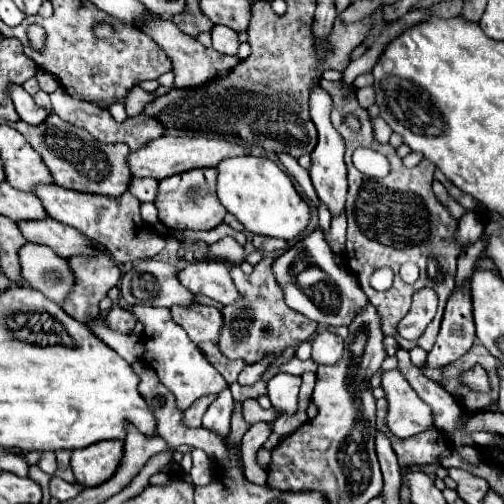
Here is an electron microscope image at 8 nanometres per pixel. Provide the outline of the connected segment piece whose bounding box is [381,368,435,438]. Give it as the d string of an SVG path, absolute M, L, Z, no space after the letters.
M397 368L381 372L381 388L389 400L389 414L385 420L395 436L409 438L435 426L431 408L419 400L407 378L403 378Z

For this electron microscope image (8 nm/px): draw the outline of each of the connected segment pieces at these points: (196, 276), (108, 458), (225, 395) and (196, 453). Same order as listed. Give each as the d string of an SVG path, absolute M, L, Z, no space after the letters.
M199 262L189 264L177 274L179 282L189 288L191 292L199 292L209 296L211 300L219 304L231 304L241 298L239 290L235 288L229 270L223 266L223 262Z
M95 442L83 450L71 450L71 468L81 486L99 486L117 470L121 456L123 442Z
M225 388L217 394L215 402L211 402L211 406L207 408L207 412L203 416L203 426L221 434L223 438L227 438L231 412L233 412L233 396L231 396L231 390Z
M193 450L193 468L189 472L191 482L195 486L207 486L213 482L213 468L211 468L211 460L207 458L207 454L203 450Z

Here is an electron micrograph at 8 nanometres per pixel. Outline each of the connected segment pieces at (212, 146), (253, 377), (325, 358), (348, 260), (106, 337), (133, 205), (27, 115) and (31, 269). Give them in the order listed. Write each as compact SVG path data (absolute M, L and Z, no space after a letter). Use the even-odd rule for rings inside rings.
M161 136L155 138L151 142L147 142L145 146L141 146L141 150L133 150L127 154L127 166L133 174L133 178L155 178L155 180L163 180L193 168L209 168L209 166L217 166L223 158L231 158L231 156L243 156L249 154L245 146L227 142L223 138L187 138L187 136Z
M267 354L265 358L263 358L263 362L259 362L259 364L249 364L241 374L239 374L239 384L255 384L257 380L261 380L261 376L263 376L263 372L269 368L269 364L271 364L271 360L273 360L273 354Z
M323 330L315 340L313 340L313 352L311 360L315 364L335 364L343 358L343 338Z
M321 80L321 86L333 98L331 122L347 144L345 164L347 164L347 170L349 170L349 196L347 196L345 264L351 272L355 272L363 292L367 294L367 298L371 298L371 302L379 310L383 334L393 336L399 342L401 348L411 350L413 346L421 346L423 350L429 352L435 344L435 338L437 338L437 332L439 332L439 322L441 322L441 316L443 316L443 308L447 304L447 298L451 296L451 292L455 288L455 264L457 264L457 256L459 256L459 246L455 244L455 238L453 238L455 226L457 226L455 218L451 218L451 214L445 210L445 206L431 192L435 166L429 160L423 160L415 168L405 168L391 144L375 144L373 126L371 126L371 118L369 118L367 110L361 108L357 98L351 92L345 90L343 82ZM349 112L359 116L361 132L351 132L341 122L341 116L345 116ZM357 148L371 148L371 150L377 150L377 152L385 154L389 164L391 164L391 172L385 178L375 178L373 182L369 182L369 178L363 176L351 162L351 156ZM423 200L425 200L425 216L423 216ZM429 258L431 258L431 278L427 274ZM403 262L415 262L419 266L421 276L415 284L405 284L401 280L399 266ZM385 266L395 272L395 280L393 280L393 286L389 290L379 292L369 284L369 278L375 270L385 268ZM419 288L433 288L439 296L439 308L437 308L437 314L435 314L433 322L429 322L429 326L427 326L427 330L423 332L421 338L405 340L397 334L397 322L407 314L407 310L411 306L411 296Z
M95 318L89 322L89 328L109 346L113 348L123 360L127 360L129 364L141 360L145 348L143 348L143 342L139 336L133 336L133 334L119 334L119 332L113 332L109 330L101 318Z
M59 184L35 186L33 194L43 202L47 214L67 226L77 228L83 236L105 248L117 262L133 262L139 258L153 258L165 248L165 238L153 234L139 214L139 200L127 192L119 198L103 198L101 194L79 194Z
M9 84L9 94L11 94L11 100L13 100L15 108L17 108L17 114L19 114L21 120L25 120L27 124L37 126L37 124L41 124L41 122L49 116L49 112L47 112L45 108L39 108L39 106L33 102L33 98L25 92L23 86L19 86L19 84Z
M27 242L19 248L21 276L35 290L55 304L63 304L67 294L75 288L75 276L65 258L59 258L49 246L35 246Z

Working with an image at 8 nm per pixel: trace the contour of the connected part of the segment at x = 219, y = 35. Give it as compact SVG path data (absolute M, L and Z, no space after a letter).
M213 26L211 30L211 36L213 36L213 48L221 54L231 54L235 56L237 54L237 48L239 48L239 38L237 38L237 32L227 28L227 26Z

